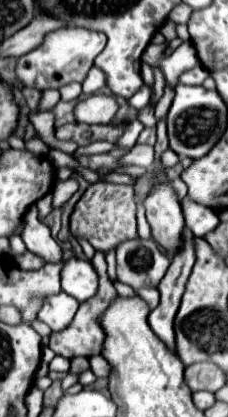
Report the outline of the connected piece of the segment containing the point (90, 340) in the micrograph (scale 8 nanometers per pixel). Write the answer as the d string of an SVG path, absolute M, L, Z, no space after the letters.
M100 274L100 290L98 290L98 294L78 306L78 312L74 314L72 322L64 330L54 332L50 336L50 348L54 350L54 354L64 356L64 358L76 358L76 356L90 358L90 356L102 354L106 332L104 332L104 328L100 324L100 316L106 312L106 308L110 306L110 302L114 302L114 298L118 298L118 292L116 292L114 284L108 280L106 274Z

